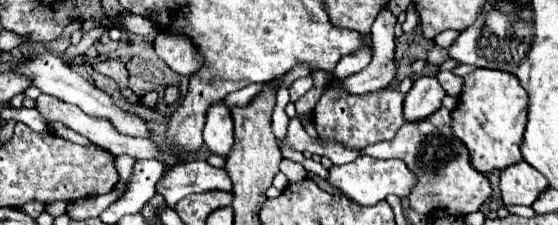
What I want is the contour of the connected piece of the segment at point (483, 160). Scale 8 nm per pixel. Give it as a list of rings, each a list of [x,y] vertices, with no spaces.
[[[476,69],[464,77],[464,91],[452,111],[452,129],[468,147],[476,169],[490,173],[522,161],[520,143],[526,127],[526,109],[526,91],[512,73],[500,69]]]

